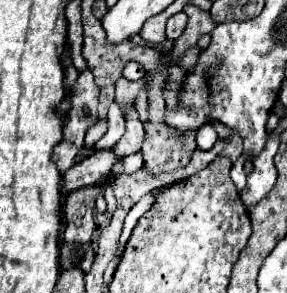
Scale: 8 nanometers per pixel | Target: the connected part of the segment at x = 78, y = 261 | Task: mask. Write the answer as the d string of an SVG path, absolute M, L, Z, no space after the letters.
M60 243L60 267L68 269L68 267L78 267L84 273L90 271L94 261L94 251L90 247L90 243L80 245L80 243Z

